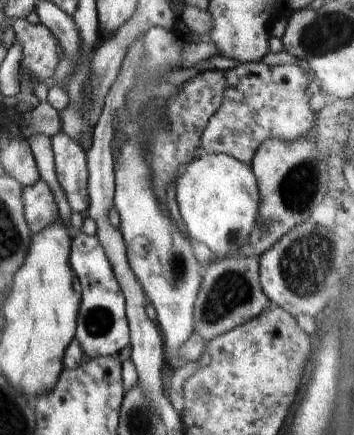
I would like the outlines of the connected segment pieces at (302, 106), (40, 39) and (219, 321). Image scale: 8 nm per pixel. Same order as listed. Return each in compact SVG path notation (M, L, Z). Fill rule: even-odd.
M258 61L242 63L223 73L227 80L227 87L220 108L210 117L201 136L199 146L202 146L202 150L206 150L210 154L224 153L250 165L252 157L262 141L272 137L280 137L282 140L289 141L304 137L316 130L318 112L310 107L312 96L306 93L308 85L313 79L303 65L295 62L269 66L263 61Z
M6 19L2 24L5 30L12 27L20 41L23 53L20 61L25 73L44 81L55 74L58 62L63 58L61 46L53 34L42 24L33 25L26 19Z
M252 257L212 258L202 272L201 285L193 308L193 329L206 342L238 325L259 317L270 306L259 279L259 260Z

